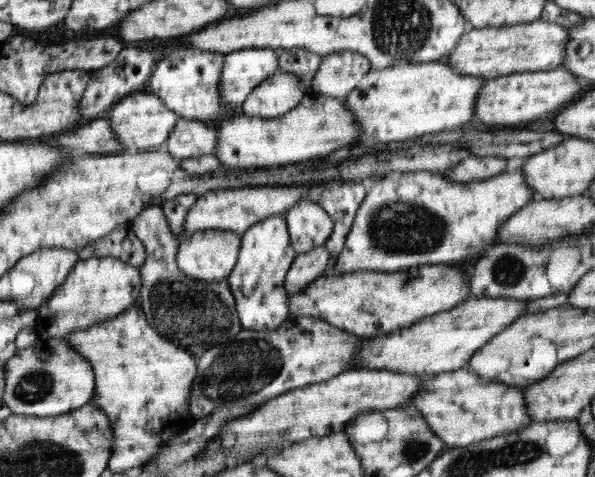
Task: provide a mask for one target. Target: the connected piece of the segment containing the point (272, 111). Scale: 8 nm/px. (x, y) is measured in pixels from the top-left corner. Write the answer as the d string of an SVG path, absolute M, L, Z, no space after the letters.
M281 68L260 83L243 104L243 114L262 119L286 115L303 100L304 84L294 73Z

